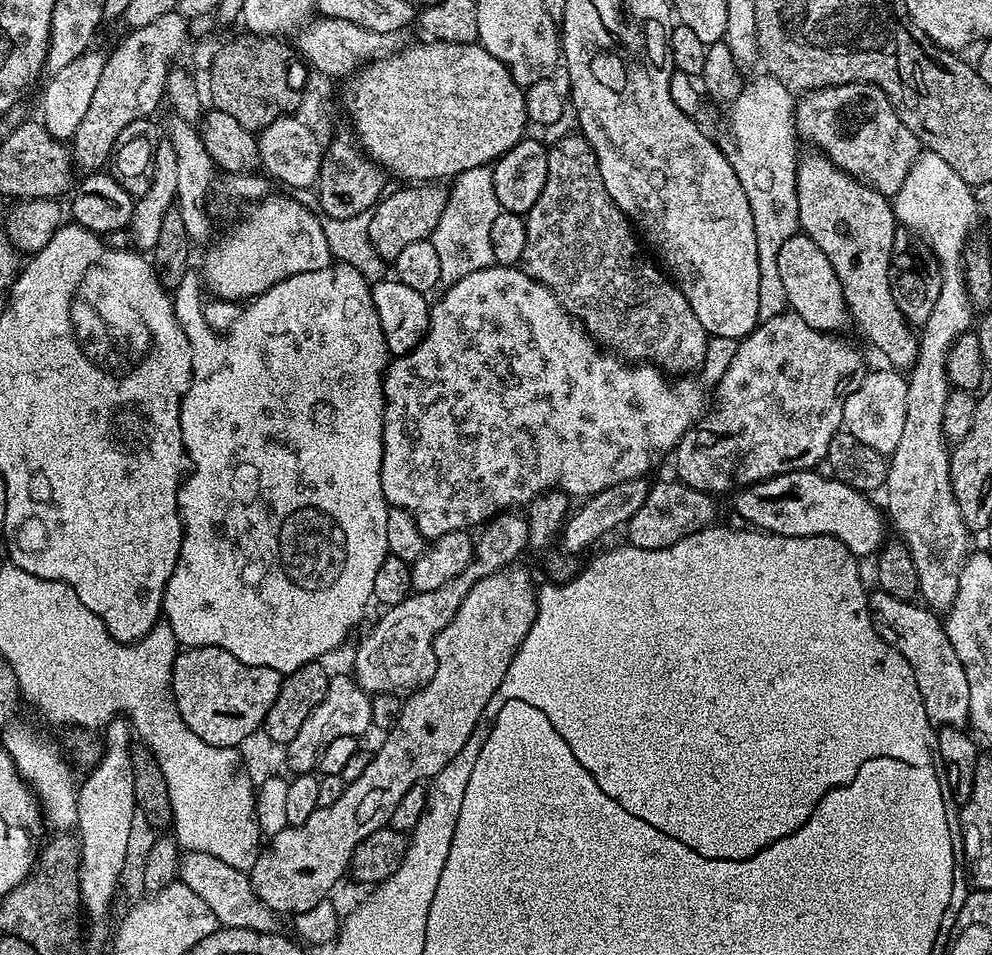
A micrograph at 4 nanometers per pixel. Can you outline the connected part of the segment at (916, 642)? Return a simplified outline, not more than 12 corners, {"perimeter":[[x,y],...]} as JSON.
{"perimeter":[[879,590],[868,608],[910,662],[933,725],[967,725],[970,682],[944,620]]}

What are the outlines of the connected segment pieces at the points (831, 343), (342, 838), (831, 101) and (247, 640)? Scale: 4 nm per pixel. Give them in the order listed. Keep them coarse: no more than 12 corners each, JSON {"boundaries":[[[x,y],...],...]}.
{"boundaries":[[[791,310],[761,320],[675,446],[732,494],[823,465],[863,354]],[[491,572],[436,635],[436,669],[334,806],[250,877],[271,912],[329,899],[357,846],[466,744],[538,588]],[[876,84],[816,88],[796,131],[889,198],[922,145]],[[363,274],[226,331],[191,275],[162,616],[287,674],[373,603],[386,338]]]}

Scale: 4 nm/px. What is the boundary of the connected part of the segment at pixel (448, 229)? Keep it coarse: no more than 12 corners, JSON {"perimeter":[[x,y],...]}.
{"perimeter":[[491,167],[451,181],[430,237],[441,285],[496,264]]}

